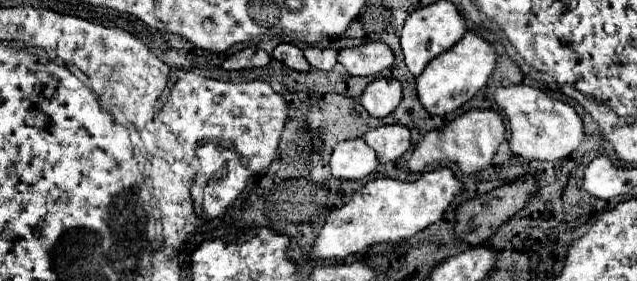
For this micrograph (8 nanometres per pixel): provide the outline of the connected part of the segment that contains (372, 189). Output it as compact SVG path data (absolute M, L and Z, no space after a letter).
M436 169L422 173L418 181L406 183L396 179L376 179L366 183L354 197L334 209L318 237L312 243L308 259L344 259L348 255L362 253L378 243L396 243L410 239L418 231L442 219L446 207L462 191L462 183L454 177L450 169Z

